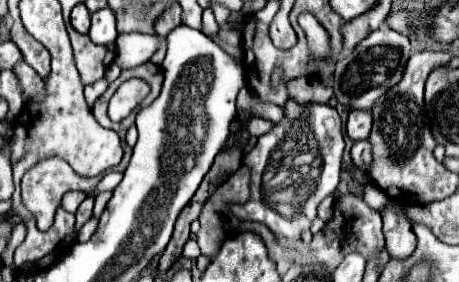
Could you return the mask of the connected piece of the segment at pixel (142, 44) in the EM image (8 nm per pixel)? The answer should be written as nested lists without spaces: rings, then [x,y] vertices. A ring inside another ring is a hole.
[[[122,33],[116,39],[118,57],[114,63],[120,65],[120,69],[134,68],[149,61],[158,47],[158,39],[144,33]]]

